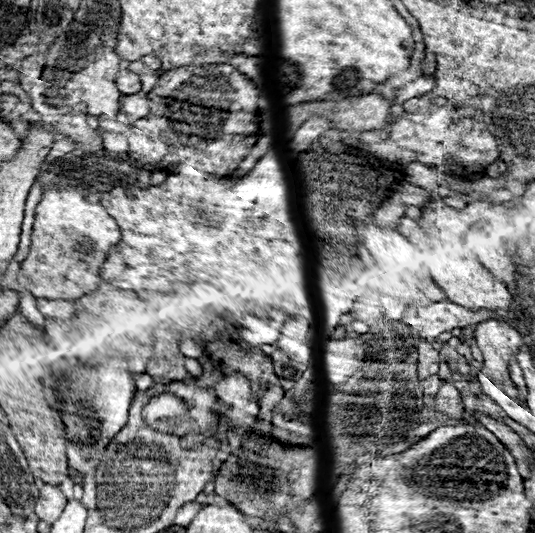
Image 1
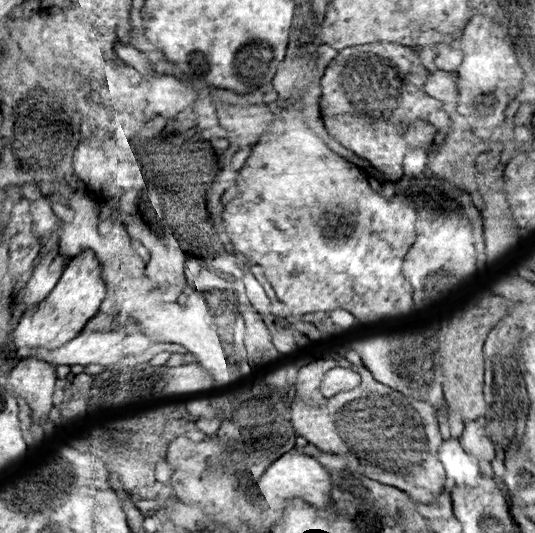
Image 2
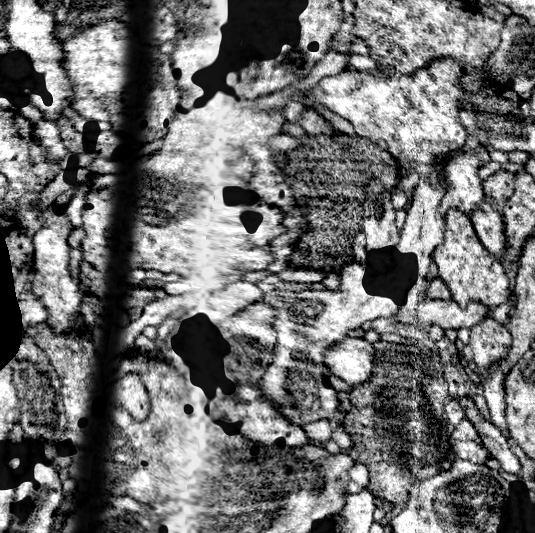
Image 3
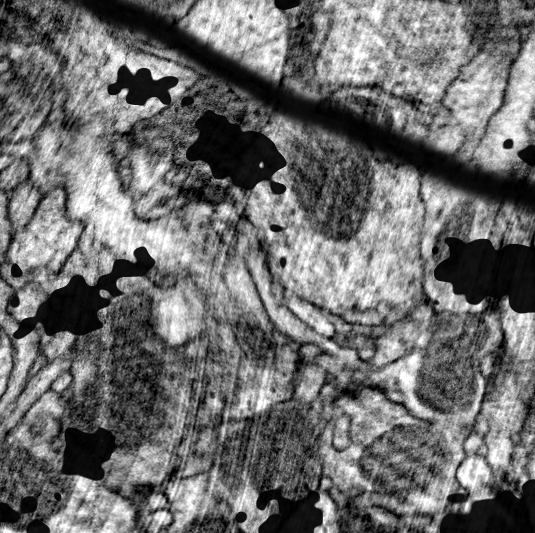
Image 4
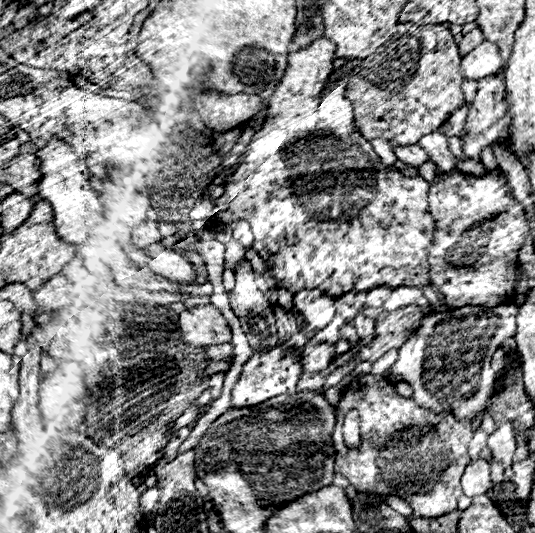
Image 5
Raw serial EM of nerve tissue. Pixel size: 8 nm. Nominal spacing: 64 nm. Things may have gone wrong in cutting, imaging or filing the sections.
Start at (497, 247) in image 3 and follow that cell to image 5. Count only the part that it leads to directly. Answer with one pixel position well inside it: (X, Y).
(18, 207)

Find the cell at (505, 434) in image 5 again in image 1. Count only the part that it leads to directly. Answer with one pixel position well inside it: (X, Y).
(49, 506)

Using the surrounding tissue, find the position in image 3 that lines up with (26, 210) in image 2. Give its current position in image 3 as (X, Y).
(519, 174)

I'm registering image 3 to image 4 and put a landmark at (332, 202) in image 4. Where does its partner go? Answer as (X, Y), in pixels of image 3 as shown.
(166, 206)

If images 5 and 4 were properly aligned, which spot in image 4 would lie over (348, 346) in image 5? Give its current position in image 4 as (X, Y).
(348, 359)

